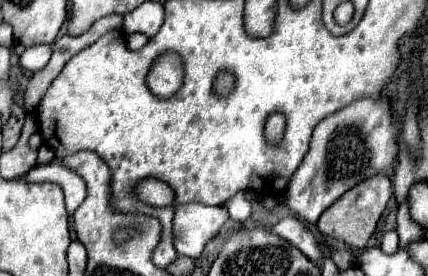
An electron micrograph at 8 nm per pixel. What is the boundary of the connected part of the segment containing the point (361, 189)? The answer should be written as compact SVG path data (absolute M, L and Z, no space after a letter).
M376 174L374 178L366 178L364 182L350 188L342 198L338 198L328 210L324 210L324 214L318 220L318 230L326 236L342 240L350 248L366 248L390 196L392 196L392 184L386 176Z

